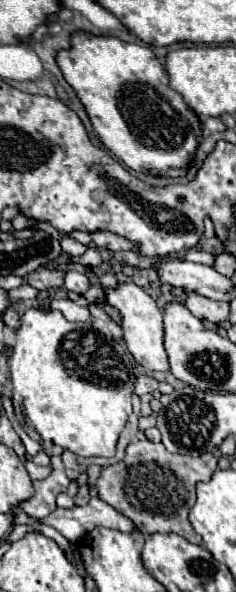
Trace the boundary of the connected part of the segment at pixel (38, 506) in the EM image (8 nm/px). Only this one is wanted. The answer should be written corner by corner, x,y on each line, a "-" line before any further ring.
51,456
50,459
51,461
60,461
60,464
52,465
52,474
46,480
34,482
34,488
36,488
34,496
20,504
20,508
26,514
30,514
32,518
48,516
56,508
56,496
60,492
66,492
66,488
70,484
70,480
64,474
64,464
62,464
61,456

